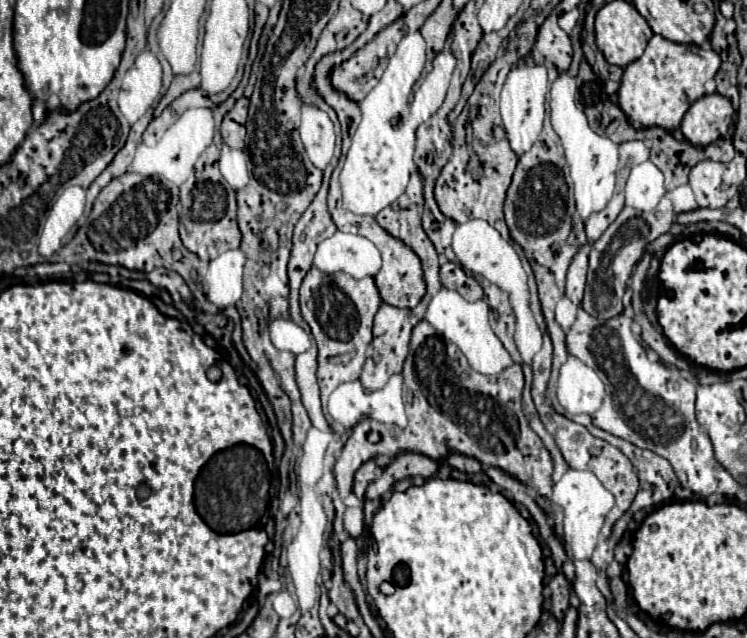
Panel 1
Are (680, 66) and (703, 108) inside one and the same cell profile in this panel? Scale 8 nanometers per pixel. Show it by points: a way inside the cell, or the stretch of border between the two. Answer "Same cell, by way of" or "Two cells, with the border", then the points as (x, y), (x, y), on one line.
Two cells, with the border (678, 132), (682, 119), (688, 112), (688, 109), (690, 109), (691, 104), (696, 103), (698, 99), (707, 95)

